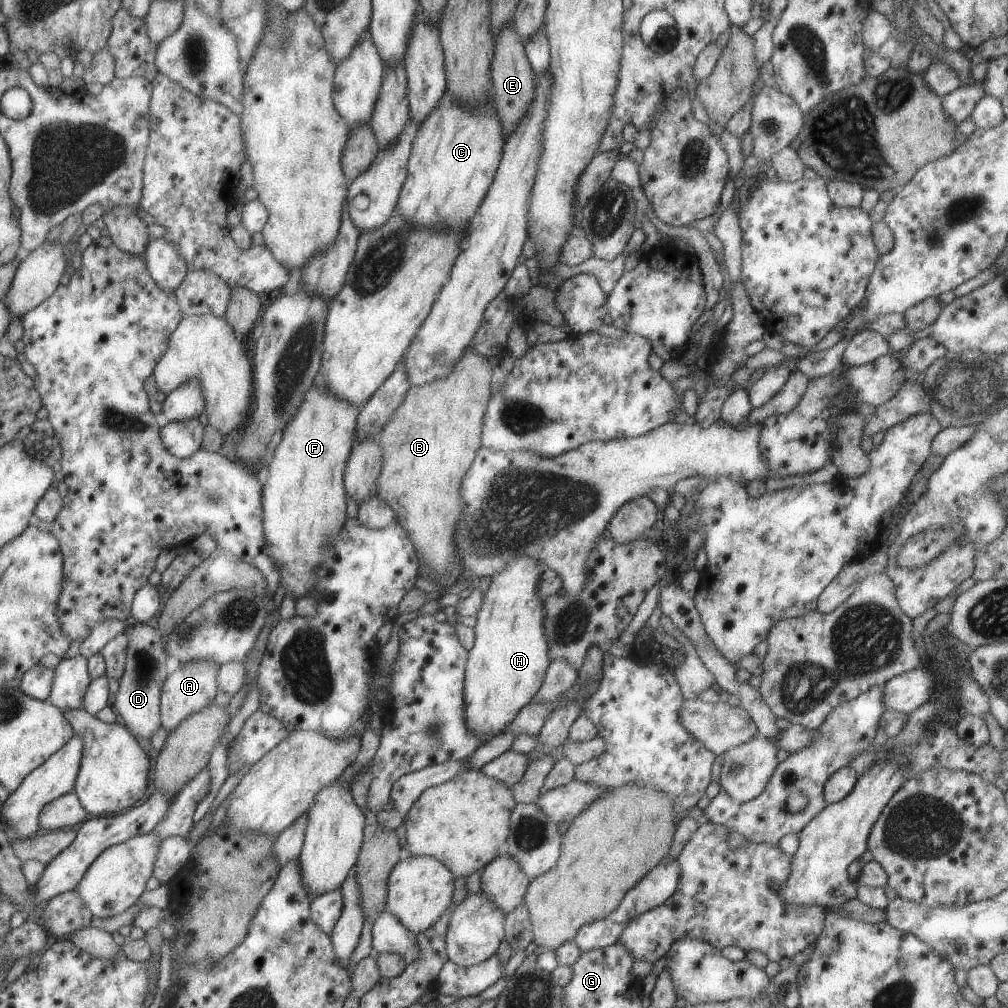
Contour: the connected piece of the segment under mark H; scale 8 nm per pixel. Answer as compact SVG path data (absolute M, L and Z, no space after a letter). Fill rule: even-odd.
M525 555L508 559L507 566L491 577L476 614L474 643L464 668L463 718L467 730L484 741L501 734L515 720L519 709L539 690L550 663L543 634L543 601L537 594L537 563Z

